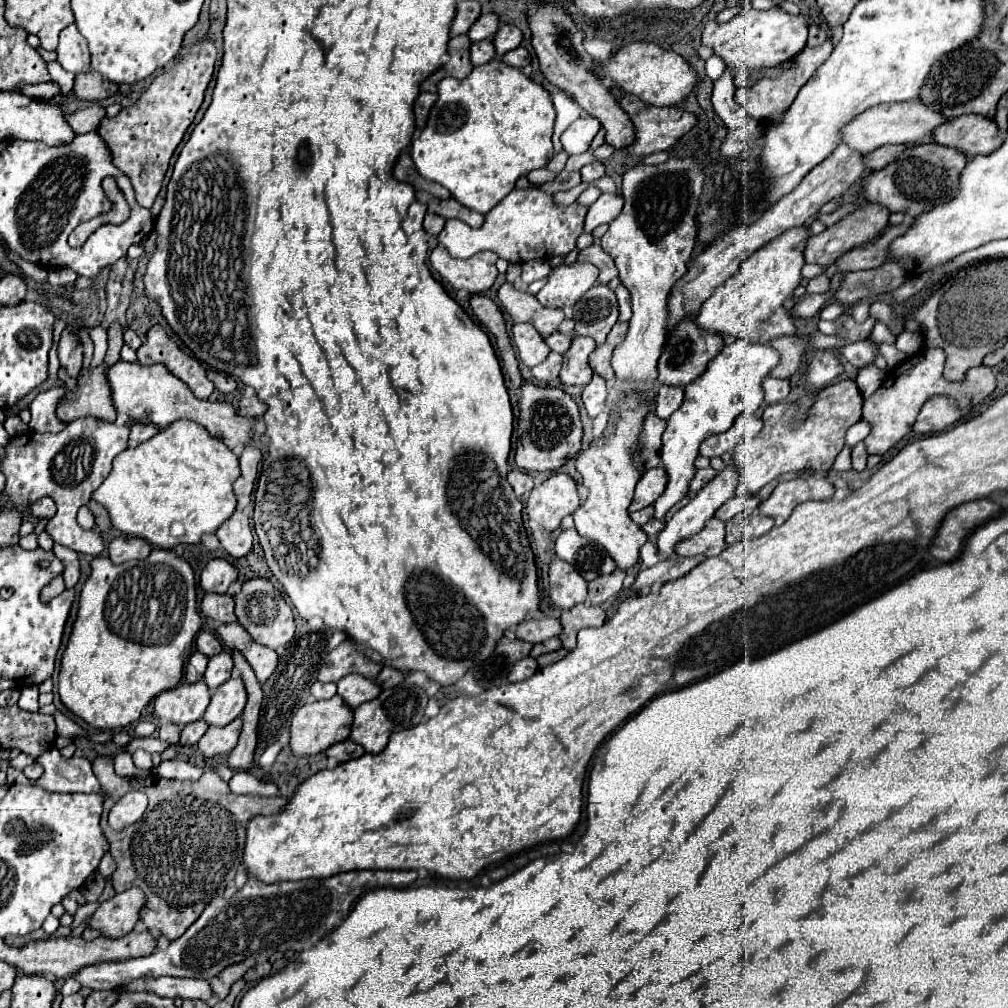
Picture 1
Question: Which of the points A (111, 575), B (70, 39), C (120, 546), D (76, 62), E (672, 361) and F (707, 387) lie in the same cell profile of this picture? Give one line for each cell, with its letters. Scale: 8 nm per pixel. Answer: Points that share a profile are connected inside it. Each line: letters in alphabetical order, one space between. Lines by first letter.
A
B D
C
E
F

